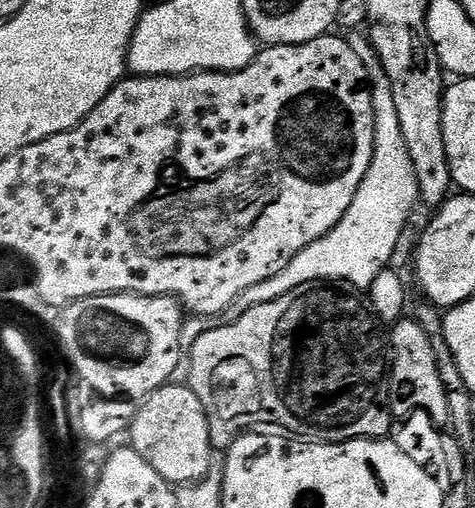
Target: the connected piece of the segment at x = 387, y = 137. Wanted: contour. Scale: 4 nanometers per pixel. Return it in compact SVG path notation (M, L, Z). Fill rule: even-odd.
M354 32L349 35L348 41L352 52L364 60L364 68L368 68L368 76L372 79L372 89L374 92L374 151L372 152L372 164L368 164L368 172L340 224L332 228L320 240L308 244L299 254L294 257L292 264L288 268L276 272L264 284L256 284L248 288L247 292L242 293L230 306L228 314L231 319L238 318L244 312L248 312L252 307L258 307L265 302L276 300L292 288L303 286L309 282L351 282L352 285L359 288L368 288L372 280L380 271L387 269L391 265L390 257L398 250L398 241L402 238L402 233L406 230L406 225L410 222L410 213L414 210L414 205L419 205L420 197L418 195L418 184L416 182L416 172L412 166L412 160L408 154L408 148L404 142L404 132L400 132L400 120L396 117L396 100L392 100L392 88L384 68L380 64L380 56L374 51L373 44L369 37L362 32Z

